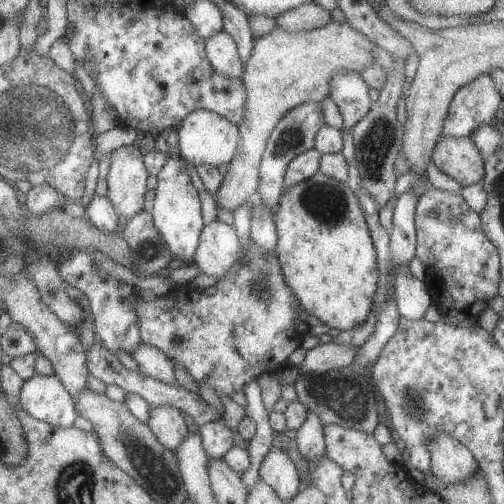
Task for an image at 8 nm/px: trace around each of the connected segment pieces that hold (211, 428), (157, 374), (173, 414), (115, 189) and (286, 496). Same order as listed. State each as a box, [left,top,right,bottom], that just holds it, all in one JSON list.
[[199,419,235,459],[131,341,178,385],[149,406,189,452],[107,145,150,219],[260,445,301,502]]

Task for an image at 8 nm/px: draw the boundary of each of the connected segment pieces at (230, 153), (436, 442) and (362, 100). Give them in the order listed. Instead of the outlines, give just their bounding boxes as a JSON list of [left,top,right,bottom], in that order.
[[178,109,240,166],[428,433,479,486],[331,69,373,128]]

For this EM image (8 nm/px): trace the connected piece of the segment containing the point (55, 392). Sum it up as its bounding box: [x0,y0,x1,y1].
[19,374,79,427]

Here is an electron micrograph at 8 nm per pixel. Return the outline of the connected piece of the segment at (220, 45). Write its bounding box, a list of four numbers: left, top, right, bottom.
[206,29,246,78]

